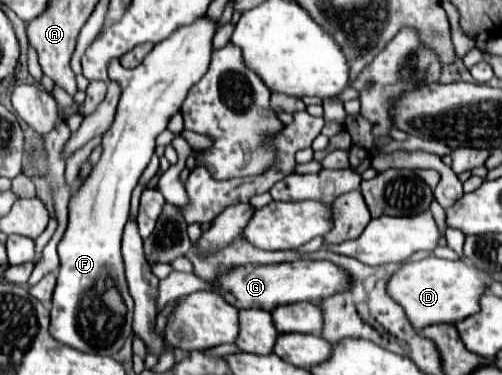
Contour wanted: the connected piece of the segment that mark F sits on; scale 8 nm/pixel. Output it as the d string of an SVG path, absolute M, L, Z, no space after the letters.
M200 16L196 22L180 26L180 30L176 30L176 34L170 34L168 40L158 42L140 66L124 70L118 58L112 58L112 62L108 64L110 78L120 82L122 86L122 98L118 104L116 120L110 126L110 130L102 136L102 156L98 164L92 168L92 174L84 178L80 188L70 198L70 222L64 232L64 238L58 244L60 272L52 298L50 332L62 344L84 350L88 354L114 356L124 346L126 338L132 336L132 296L128 294L128 284L124 278L124 260L120 254L122 230L130 216L130 194L154 154L156 136L180 110L188 90L206 74L210 66L212 38L216 34L216 26L218 24L208 16Z

